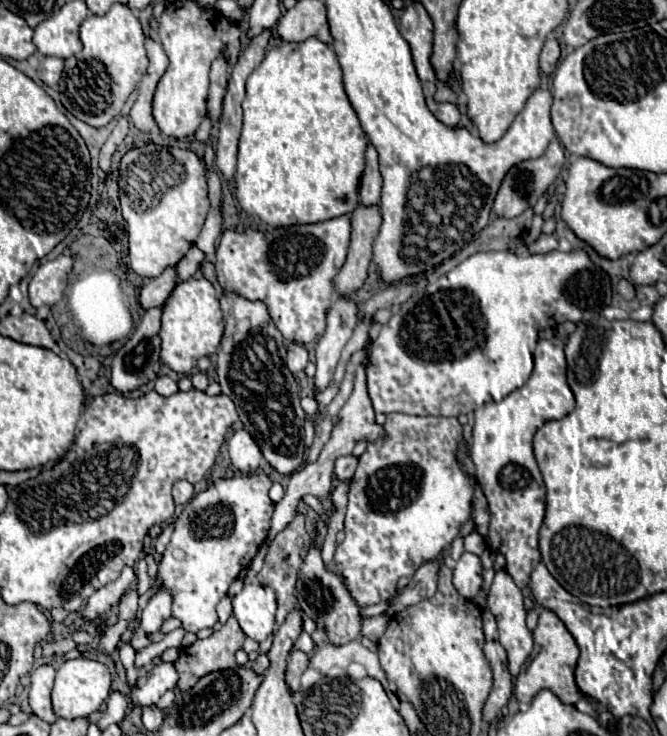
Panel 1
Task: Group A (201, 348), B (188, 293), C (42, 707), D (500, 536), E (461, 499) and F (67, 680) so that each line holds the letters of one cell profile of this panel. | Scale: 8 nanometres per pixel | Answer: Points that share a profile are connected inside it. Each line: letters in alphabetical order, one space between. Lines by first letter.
A B
C
D
E
F

